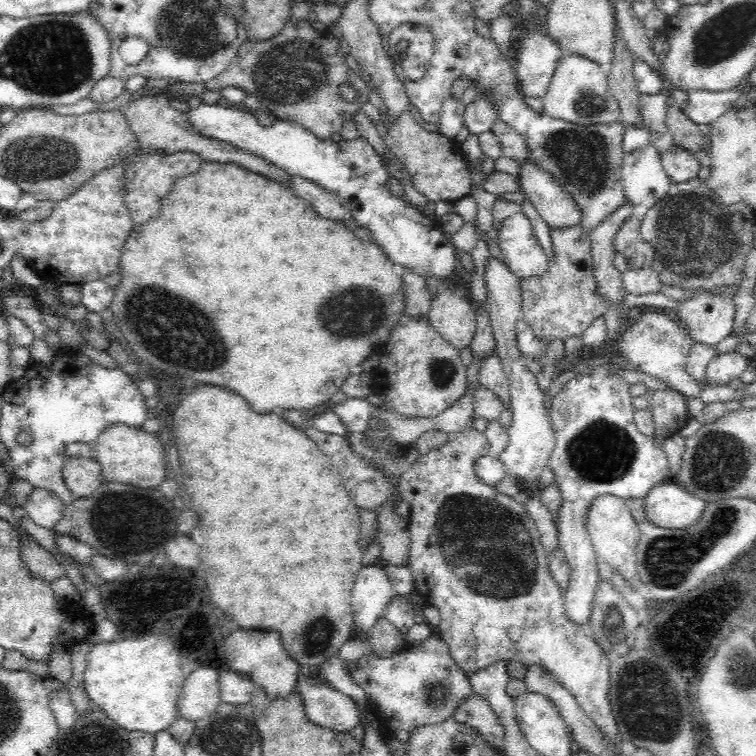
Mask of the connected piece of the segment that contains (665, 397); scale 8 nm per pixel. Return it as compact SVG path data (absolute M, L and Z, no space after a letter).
M662 390L662 392L646 392L646 410L654 418L654 444L664 450L664 442L680 434L690 422L688 398L678 390Z

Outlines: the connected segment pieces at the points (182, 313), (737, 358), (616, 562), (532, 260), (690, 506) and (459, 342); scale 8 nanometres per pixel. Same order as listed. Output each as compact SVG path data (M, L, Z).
M208 162L196 174L184 176L176 182L176 186L172 186L172 192L166 200L162 200L158 220L132 228L120 256L122 282L116 288L110 308L118 320L120 338L130 344L134 354L148 360L156 368L184 374L184 378L194 378L198 384L222 384L226 388L234 388L234 392L244 396L260 414L268 414L274 408L304 412L318 408L328 400L336 400L334 394L342 390L346 378L360 372L360 364L374 356L378 346L388 342L394 326L402 316L406 316L404 280L394 272L394 266L396 264L392 264L382 248L378 248L372 240L358 240L350 226L318 216L308 202L294 196L280 182L268 180L236 164Z
M736 350L734 352L726 352L726 354L718 354L708 364L706 378L710 378L710 382L716 382L716 386L728 384L734 378L740 378L744 374L744 370L748 370L752 360L754 358L744 356L744 354L736 352Z
M610 494L598 496L588 510L588 536L600 562L610 564L614 570L618 570L626 582L630 584L638 582L636 548L640 542L640 526L634 522L624 500L620 500L618 496L610 496Z
M524 212L512 214L498 222L494 228L494 236L504 262L520 280L540 278L546 274L550 260L538 244L530 220L524 216Z
M664 482L656 486L646 498L648 522L666 530L688 530L704 520L708 502L700 496L692 496L682 486L674 482Z
M444 290L436 296L428 322L458 352L472 348L476 334L476 306L468 304L460 292L450 294Z

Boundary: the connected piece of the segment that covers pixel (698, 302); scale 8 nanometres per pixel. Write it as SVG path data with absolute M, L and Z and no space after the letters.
M724 286L724 290L716 292L696 292L690 298L680 300L676 308L672 308L672 316L684 326L692 340L702 342L704 346L718 346L724 338L734 334L736 326L736 292L738 286Z

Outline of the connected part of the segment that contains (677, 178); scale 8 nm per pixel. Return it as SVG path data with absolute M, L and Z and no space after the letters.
M676 142L666 152L662 152L662 166L674 184L696 178L702 168L694 154L686 148L680 148Z

